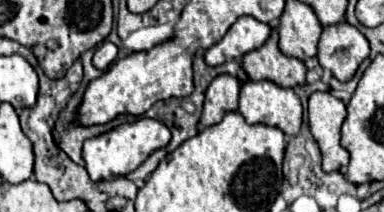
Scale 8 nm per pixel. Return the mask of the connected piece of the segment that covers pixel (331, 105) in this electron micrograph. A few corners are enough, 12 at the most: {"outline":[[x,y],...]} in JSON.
{"outline":[[314,92],[308,122],[322,152],[322,170],[342,172],[340,146],[346,106],[330,92]]}

